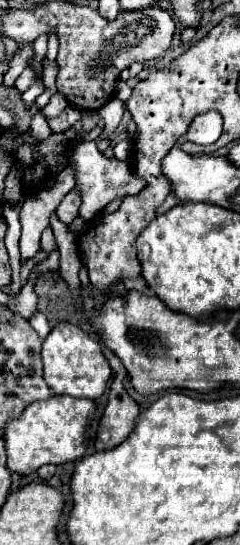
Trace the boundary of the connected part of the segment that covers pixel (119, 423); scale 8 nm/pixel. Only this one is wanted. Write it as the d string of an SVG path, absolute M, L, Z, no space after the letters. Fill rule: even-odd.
M96 336L106 359L113 371L112 385L110 385L110 395L108 395L108 405L102 413L100 425L98 425L98 435L96 435L96 451L104 451L104 449L112 449L116 445L120 445L126 435L130 435L134 421L136 421L136 413L140 413L136 401L126 393L122 379L126 377L126 369L120 363L120 359L114 355Z

